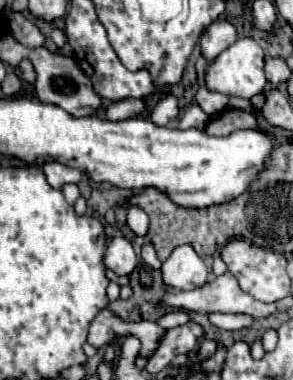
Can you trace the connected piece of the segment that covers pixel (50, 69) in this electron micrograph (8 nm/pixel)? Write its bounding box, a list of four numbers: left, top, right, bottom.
[26,46,102,118]

